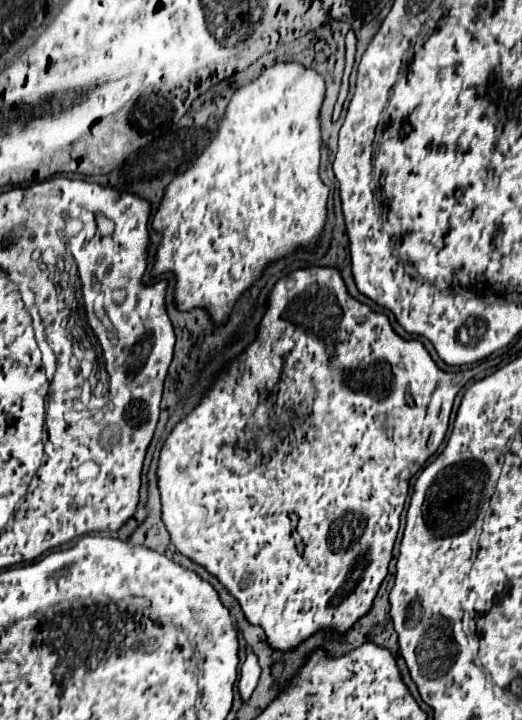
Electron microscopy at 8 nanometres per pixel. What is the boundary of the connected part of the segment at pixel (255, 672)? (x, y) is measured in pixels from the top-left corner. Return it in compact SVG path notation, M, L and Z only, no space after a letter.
M247 654L245 662L241 664L241 678L239 678L239 692L241 692L241 698L243 698L243 700L249 700L251 692L253 692L255 686L257 686L259 674L261 674L261 668L259 668L257 656Z

